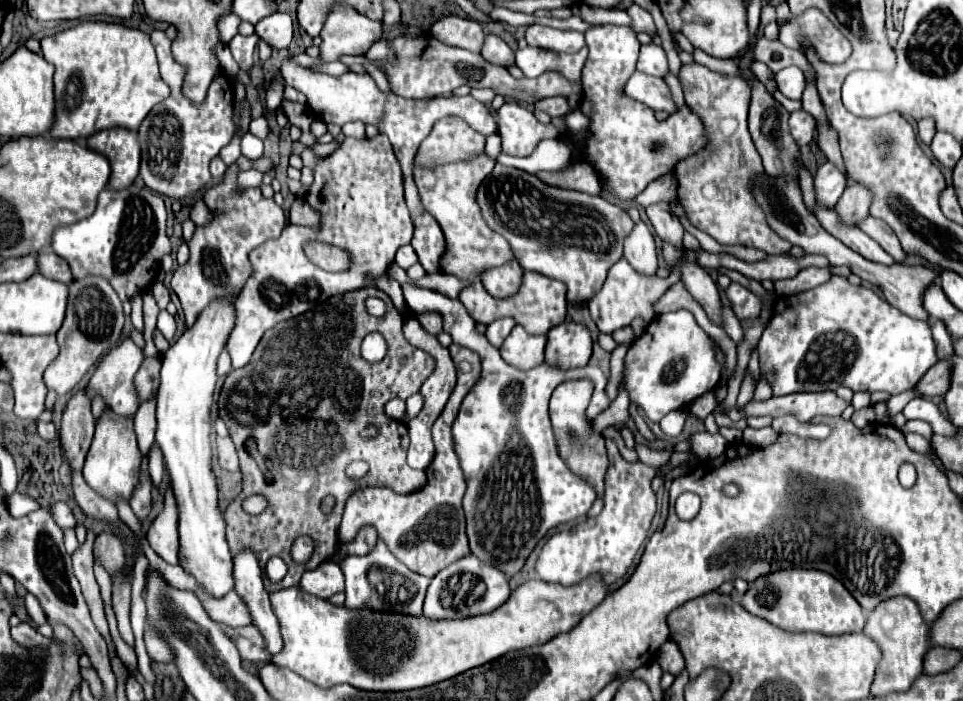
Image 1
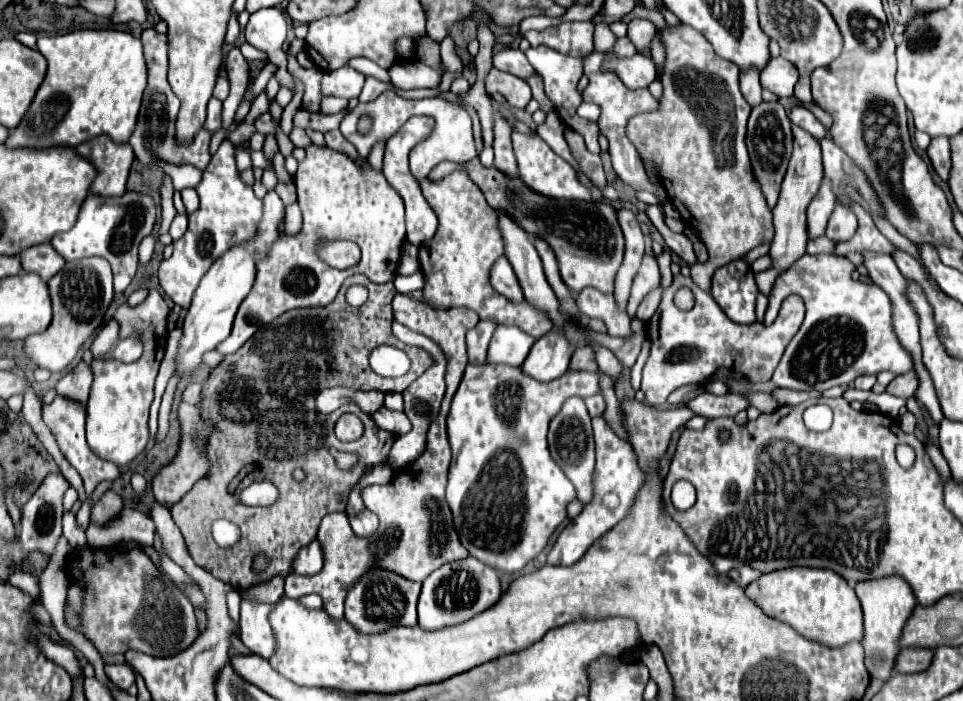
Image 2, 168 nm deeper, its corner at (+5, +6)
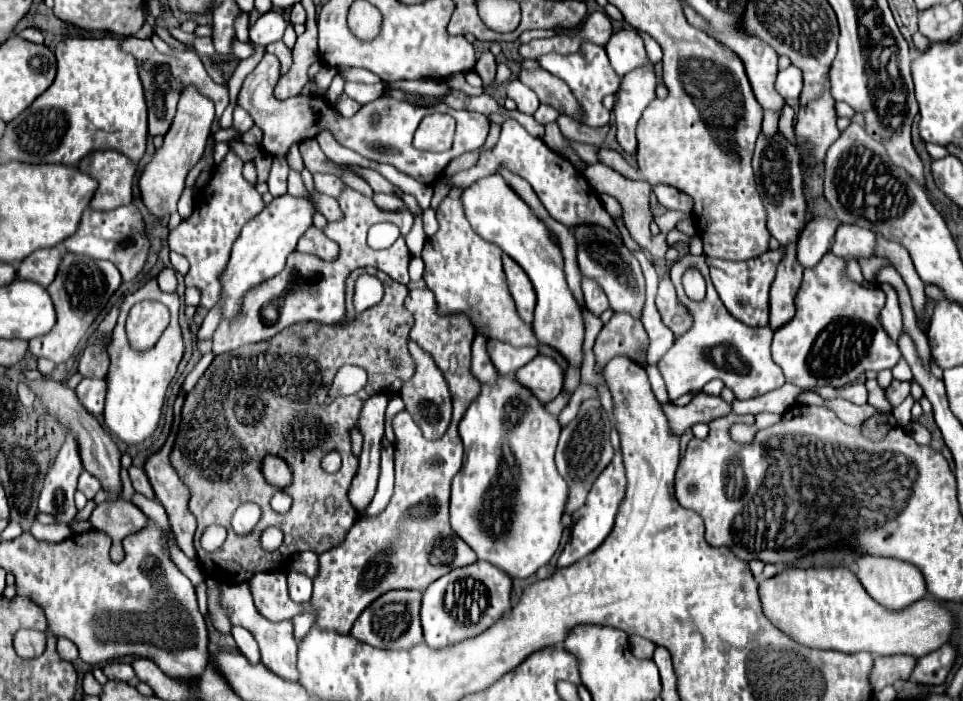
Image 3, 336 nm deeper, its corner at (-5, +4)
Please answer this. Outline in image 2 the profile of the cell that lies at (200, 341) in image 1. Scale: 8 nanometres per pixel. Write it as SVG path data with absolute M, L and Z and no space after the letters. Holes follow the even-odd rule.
M267 192L267 196L263 198L263 218L257 224L255 236L229 248L217 260L217 264L213 264L209 272L203 276L201 284L195 290L191 308L183 324L183 338L181 338L179 356L177 356L177 372L181 376L191 374L201 364L201 356L209 350L215 350L215 346L229 336L235 312L253 286L253 280L257 274L257 260L263 260L269 254L269 248L275 244L275 240L279 240L281 236L279 226L283 218L285 218L285 206L281 198L277 196L277 192Z

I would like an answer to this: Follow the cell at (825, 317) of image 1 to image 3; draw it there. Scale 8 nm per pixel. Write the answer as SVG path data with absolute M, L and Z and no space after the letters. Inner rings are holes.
M827 252L815 268L807 268L795 296L795 316L775 330L773 358L783 368L789 384L805 390L819 386L843 388L867 370L893 368L901 360L897 342L891 340L879 320L879 312L885 306L885 292L879 286L851 282L845 268L847 260L833 252Z

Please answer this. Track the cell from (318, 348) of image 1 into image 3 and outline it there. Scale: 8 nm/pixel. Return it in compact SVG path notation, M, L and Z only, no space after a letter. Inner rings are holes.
M353 270L347 278L347 316L343 324L297 322L271 340L219 354L189 398L185 398L171 462L191 488L189 510L197 518L197 560L207 578L231 586L249 582L257 572L285 568L287 560L297 552L325 552L335 548L355 524L357 510L347 496L359 468L359 458L351 450L351 430L359 424L361 408L367 398L389 390L399 392L415 374L415 362L405 338L411 330L411 314L403 306L407 294L407 286L391 280L381 270ZM361 274L377 276L385 286L385 296L379 304L357 314L353 312L353 286ZM393 358L401 360L399 370L393 370ZM345 364L361 366L369 376L367 386L357 394L341 396L325 404L327 390L337 370ZM219 406L233 436L219 436ZM331 450L339 450L343 458L343 466L337 474L321 470L321 458ZM265 454L281 456L293 470L293 482L285 488L285 492L293 496L293 506L287 514L277 514L269 506L275 486L261 474ZM245 502L257 504L261 518L249 534L241 536L233 532L231 516ZM211 524L227 528L227 540L215 552L201 548L201 536ZM269 526L283 532L283 544L273 552L267 552L259 540Z

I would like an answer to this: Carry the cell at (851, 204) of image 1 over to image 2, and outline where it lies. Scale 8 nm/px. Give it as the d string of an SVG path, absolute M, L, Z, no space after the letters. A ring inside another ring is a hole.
M837 204L831 218L829 218L825 236L833 242L845 242L845 240L853 238L855 230L857 230L857 218L851 212L851 208L845 208L845 206Z

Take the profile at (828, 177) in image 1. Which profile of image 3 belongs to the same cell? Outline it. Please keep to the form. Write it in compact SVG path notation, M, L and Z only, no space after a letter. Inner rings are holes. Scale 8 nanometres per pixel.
M817 216L805 226L797 244L797 258L805 268L815 266L829 252L839 224L837 216Z

